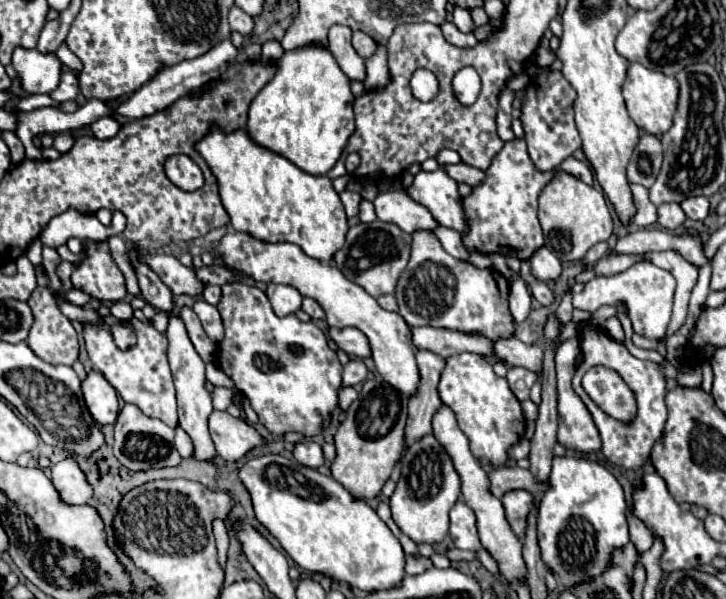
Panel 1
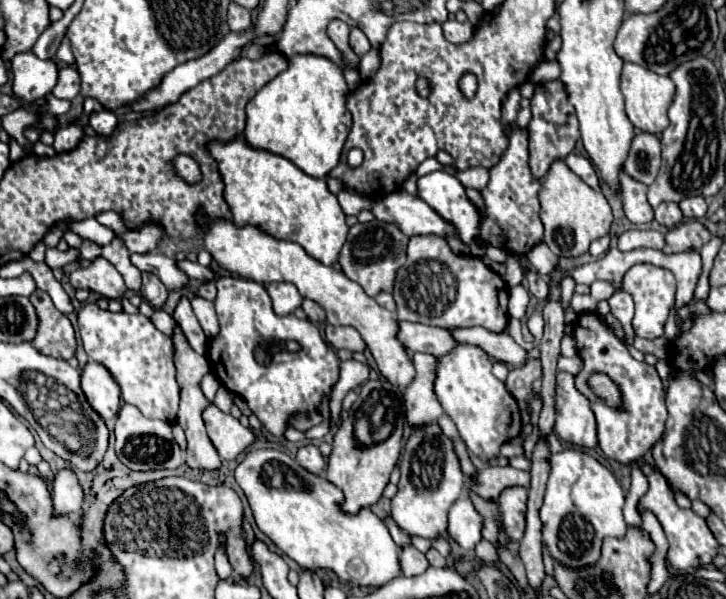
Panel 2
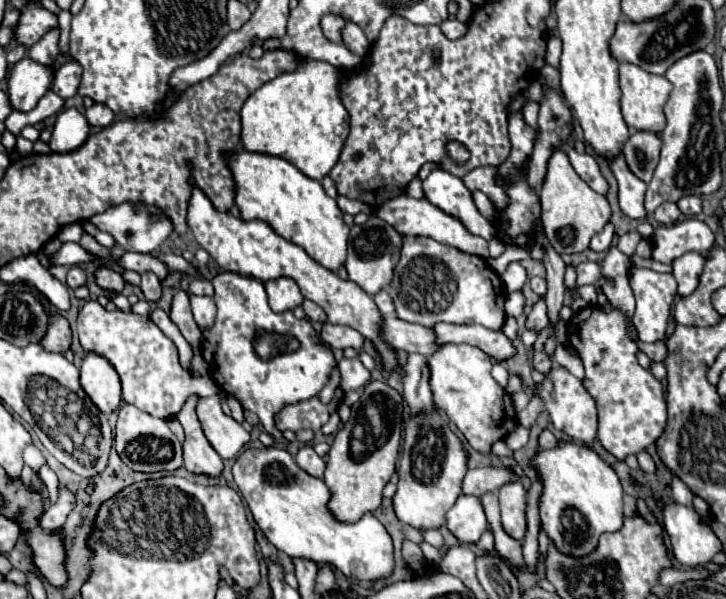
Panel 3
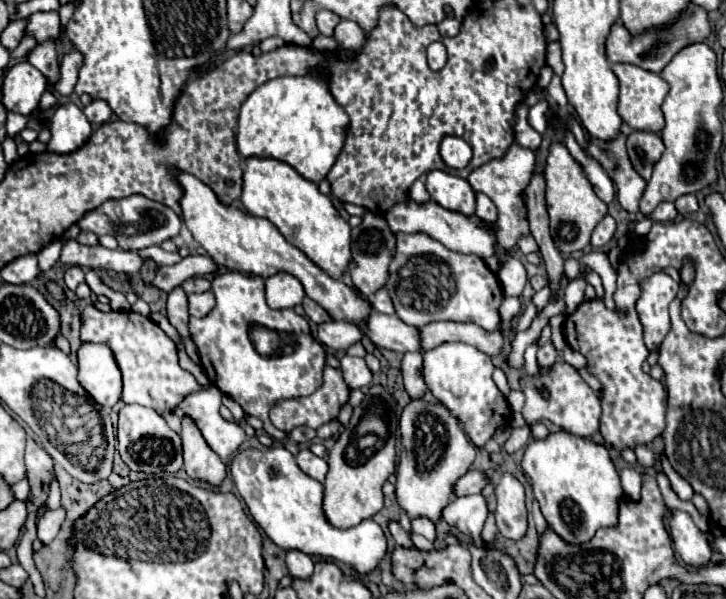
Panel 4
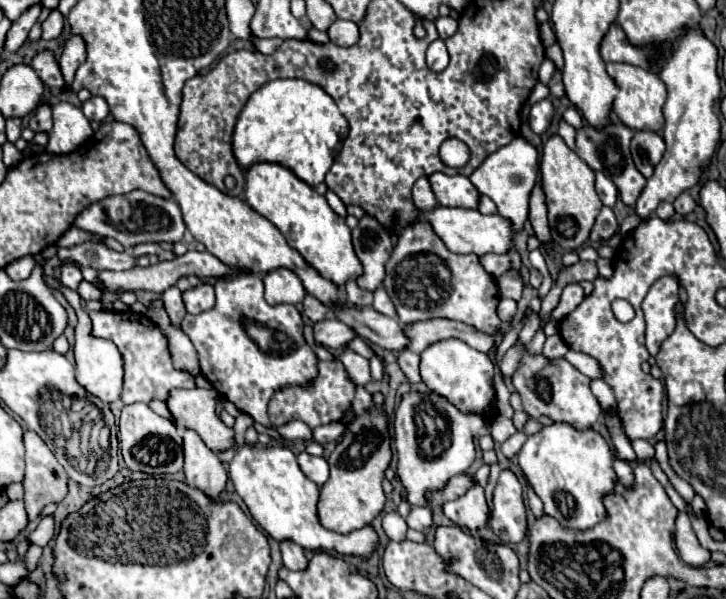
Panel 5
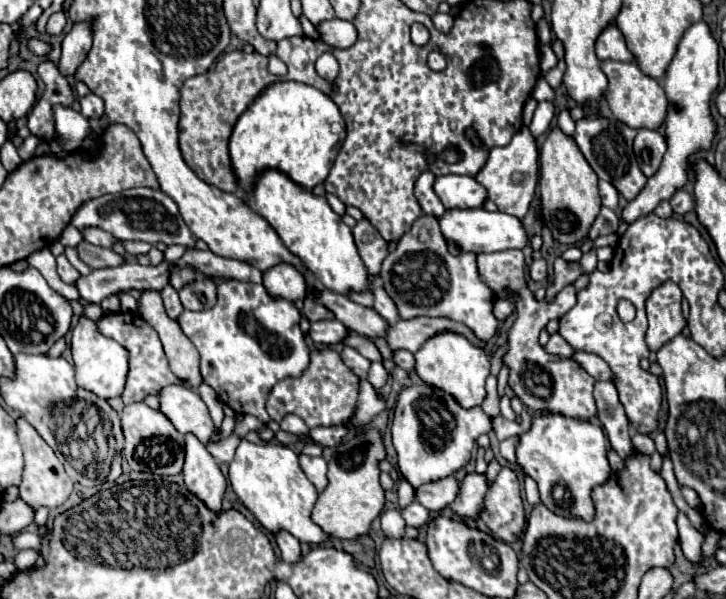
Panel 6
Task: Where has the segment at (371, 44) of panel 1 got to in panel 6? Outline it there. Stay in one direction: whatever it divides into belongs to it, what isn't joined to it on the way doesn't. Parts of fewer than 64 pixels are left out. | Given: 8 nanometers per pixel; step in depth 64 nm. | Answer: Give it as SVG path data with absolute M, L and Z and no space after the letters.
M332 18L332 20L322 22L318 26L318 30L322 34L322 40L334 48L350 48L358 38L354 24L340 20L340 18Z

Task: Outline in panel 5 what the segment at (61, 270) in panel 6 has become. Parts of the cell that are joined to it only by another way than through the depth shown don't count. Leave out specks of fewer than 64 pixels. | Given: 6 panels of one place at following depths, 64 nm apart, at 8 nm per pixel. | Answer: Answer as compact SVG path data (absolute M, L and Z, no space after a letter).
M62 264L62 284L70 290L76 290L78 284L82 282L82 272L76 264Z

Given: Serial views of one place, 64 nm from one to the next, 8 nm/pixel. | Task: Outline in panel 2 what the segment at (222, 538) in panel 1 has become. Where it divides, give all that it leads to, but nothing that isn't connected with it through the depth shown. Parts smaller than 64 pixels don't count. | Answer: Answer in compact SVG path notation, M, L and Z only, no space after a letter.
M220 536L220 546L218 546L218 552L216 552L216 572L220 579L227 579L232 574L232 566L228 562L228 556L226 556L226 538Z

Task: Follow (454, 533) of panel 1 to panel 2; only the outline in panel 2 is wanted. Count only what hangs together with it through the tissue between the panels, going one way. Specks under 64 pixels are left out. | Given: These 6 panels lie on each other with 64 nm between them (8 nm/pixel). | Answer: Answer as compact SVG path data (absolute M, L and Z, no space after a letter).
M460 496L448 514L448 534L464 550L472 550L482 538L482 518L468 496Z

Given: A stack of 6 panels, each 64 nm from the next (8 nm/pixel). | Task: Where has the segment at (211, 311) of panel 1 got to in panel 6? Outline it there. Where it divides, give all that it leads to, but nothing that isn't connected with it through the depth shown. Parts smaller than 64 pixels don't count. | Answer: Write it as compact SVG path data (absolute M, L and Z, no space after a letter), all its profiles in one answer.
M198 278L180 290L180 300L186 310L208 310L216 304L216 284L210 278Z

